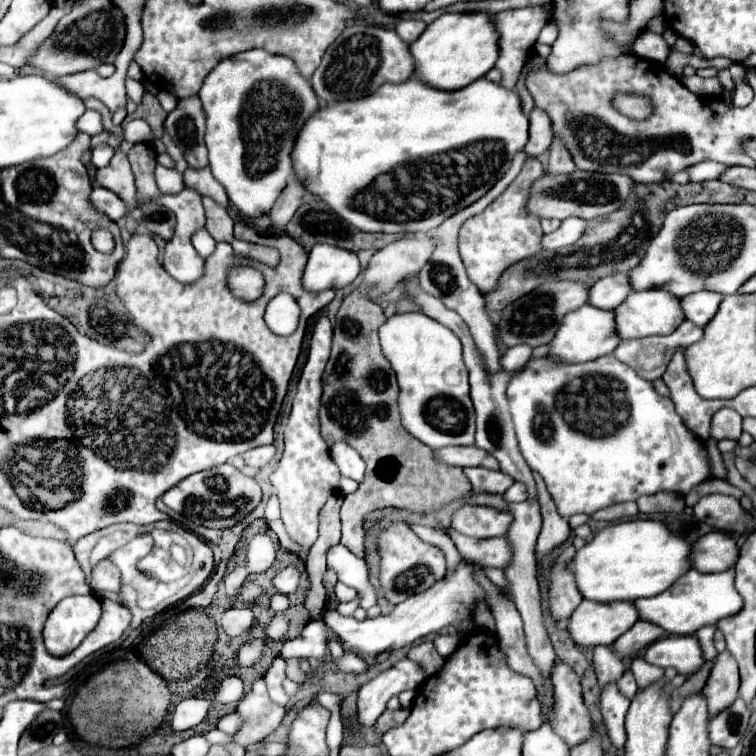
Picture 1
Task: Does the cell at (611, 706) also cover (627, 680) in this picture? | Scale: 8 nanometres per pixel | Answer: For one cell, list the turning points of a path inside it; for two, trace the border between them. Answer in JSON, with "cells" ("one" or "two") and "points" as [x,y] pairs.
{"cells":"two","points":[[617,681],[620,692],[624,694],[624,696],[627,696],[629,699],[631,699]]}

